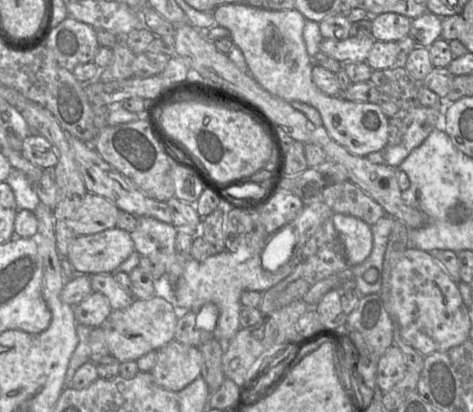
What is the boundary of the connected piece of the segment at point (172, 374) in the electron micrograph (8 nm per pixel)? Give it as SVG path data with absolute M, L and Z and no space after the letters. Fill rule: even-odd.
M172 340L157 351L157 361L151 373L158 384L167 390L180 392L201 376L203 355L198 347Z

